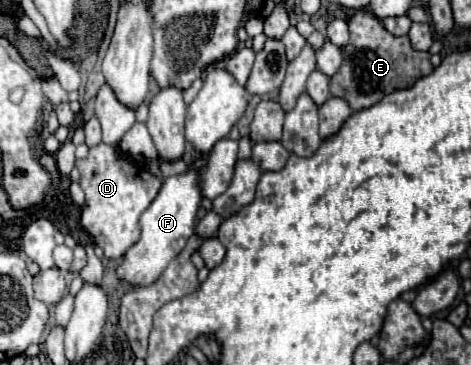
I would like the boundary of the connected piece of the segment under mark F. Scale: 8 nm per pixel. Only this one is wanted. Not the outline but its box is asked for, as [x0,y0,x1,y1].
[117,154,209,286]

